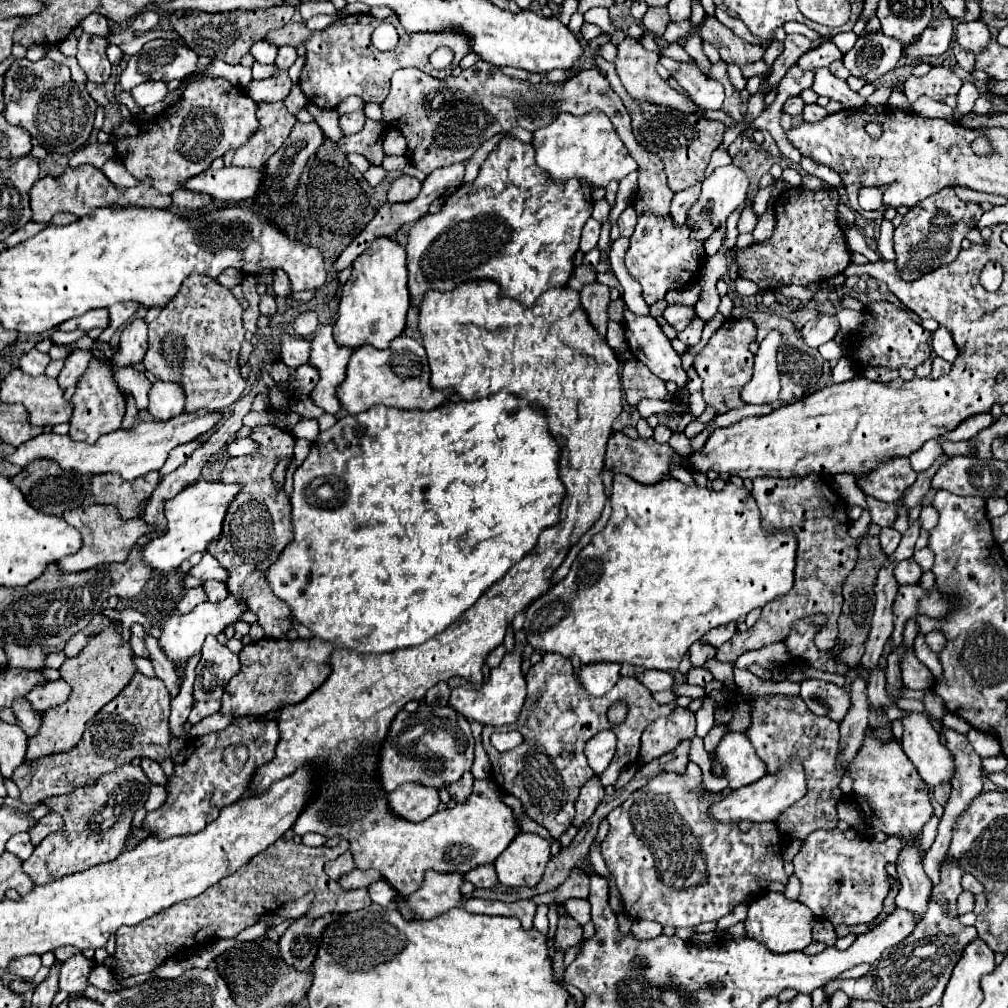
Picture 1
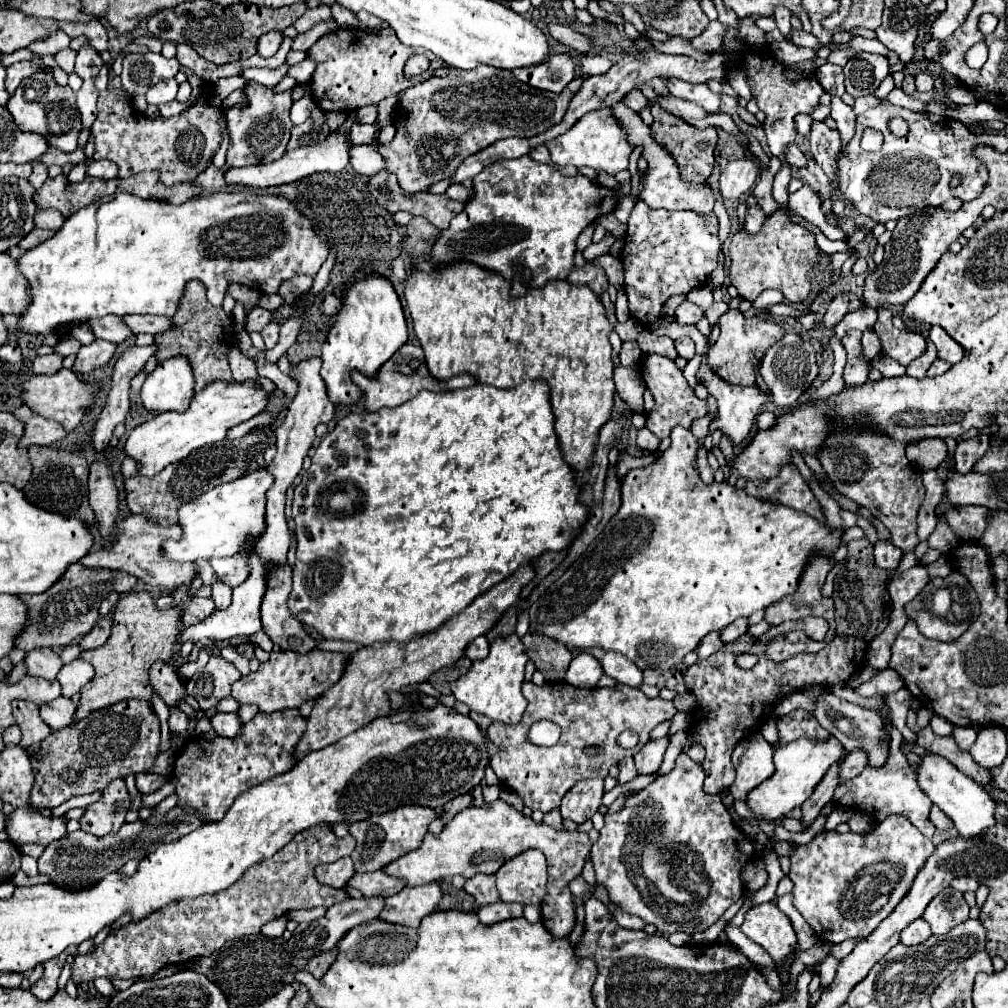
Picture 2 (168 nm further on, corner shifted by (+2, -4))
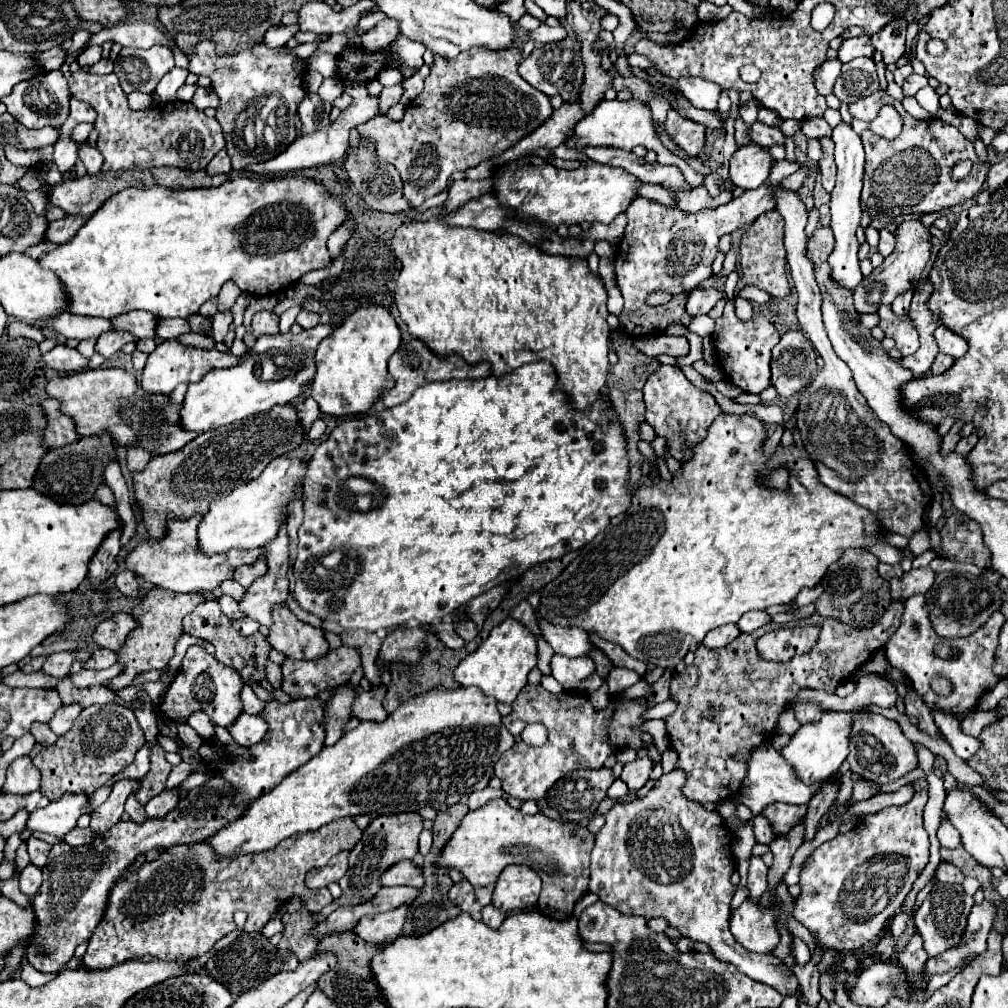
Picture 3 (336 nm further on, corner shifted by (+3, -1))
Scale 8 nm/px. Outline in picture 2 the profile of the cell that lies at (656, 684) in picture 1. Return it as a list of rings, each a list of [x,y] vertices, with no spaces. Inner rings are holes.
[[[581,649],[579,653],[589,653],[597,657],[603,673],[613,677],[617,683],[625,683],[631,687],[639,687],[643,683],[643,675],[637,665],[633,665],[633,661],[629,661],[627,657],[621,657],[621,653],[605,653],[603,649]]]

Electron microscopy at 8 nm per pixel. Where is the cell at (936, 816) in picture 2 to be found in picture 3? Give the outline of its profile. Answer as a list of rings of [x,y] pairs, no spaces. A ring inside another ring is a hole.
[[[942,820],[940,828],[938,828],[938,840],[940,840],[940,844],[944,848],[954,850],[960,844],[960,834],[958,834],[958,830],[948,820]]]

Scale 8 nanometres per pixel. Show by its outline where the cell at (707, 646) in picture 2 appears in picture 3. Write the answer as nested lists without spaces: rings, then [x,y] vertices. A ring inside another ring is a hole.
[[[720,626],[720,630],[710,630],[704,636],[704,646],[706,648],[722,648],[728,642],[732,642],[732,638],[736,638],[740,634],[740,630],[736,626]]]

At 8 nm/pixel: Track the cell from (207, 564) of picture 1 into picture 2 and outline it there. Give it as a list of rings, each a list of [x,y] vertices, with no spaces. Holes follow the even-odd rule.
[[[227,557],[227,559],[211,559],[211,567],[215,569],[217,577],[229,585],[237,587],[249,577],[249,565],[245,557]]]

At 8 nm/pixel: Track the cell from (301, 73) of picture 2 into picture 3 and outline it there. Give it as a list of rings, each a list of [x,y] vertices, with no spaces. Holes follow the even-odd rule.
[[[332,34],[326,42],[318,44],[318,52],[332,52],[332,54],[340,54],[344,50],[344,46],[348,44],[346,34]]]

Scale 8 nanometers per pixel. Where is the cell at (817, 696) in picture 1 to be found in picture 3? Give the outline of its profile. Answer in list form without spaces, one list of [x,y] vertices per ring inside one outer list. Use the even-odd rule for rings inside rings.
[[[858,712],[854,716],[850,730],[850,754],[846,760],[854,774],[878,784],[888,784],[892,780],[898,780],[918,766],[914,744],[902,734],[898,722],[872,712],[862,712],[862,714]]]

